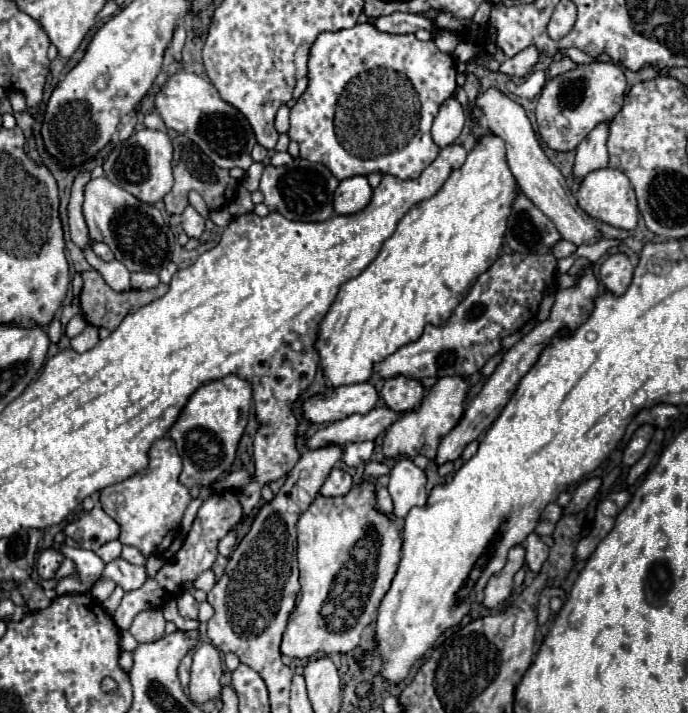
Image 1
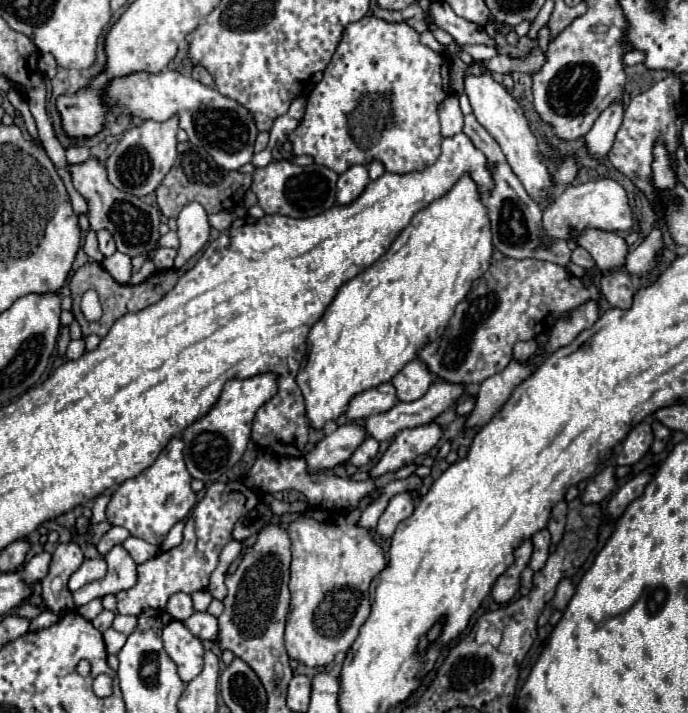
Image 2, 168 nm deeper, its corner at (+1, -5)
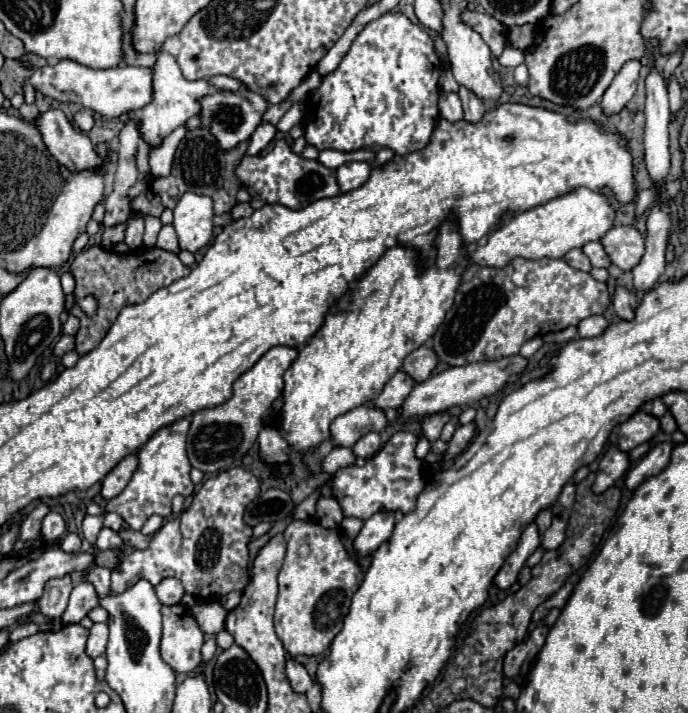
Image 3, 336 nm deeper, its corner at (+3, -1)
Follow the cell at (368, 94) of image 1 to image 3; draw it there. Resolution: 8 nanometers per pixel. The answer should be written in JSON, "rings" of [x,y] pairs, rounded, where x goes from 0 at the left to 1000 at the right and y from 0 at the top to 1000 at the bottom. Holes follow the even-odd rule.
{"rings":[[[561,17],[544,31],[532,34],[526,45],[515,53],[506,76],[494,93],[468,109],[468,118],[448,135],[445,149],[451,154],[442,171],[442,194],[459,210],[555,210],[567,208],[573,216],[608,213],[622,205],[622,196],[637,171],[637,109],[640,109],[640,84],[631,73],[631,59],[619,42],[596,31],[581,17]]]}

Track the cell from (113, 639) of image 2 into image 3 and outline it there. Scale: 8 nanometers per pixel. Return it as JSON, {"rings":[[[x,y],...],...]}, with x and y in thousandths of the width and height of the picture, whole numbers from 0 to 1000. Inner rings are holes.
{"rings":[[[137,875],[131,881],[131,895],[125,903],[125,917],[131,923],[140,923],[145,917],[151,917],[151,909],[157,903],[157,878],[154,875]]]}

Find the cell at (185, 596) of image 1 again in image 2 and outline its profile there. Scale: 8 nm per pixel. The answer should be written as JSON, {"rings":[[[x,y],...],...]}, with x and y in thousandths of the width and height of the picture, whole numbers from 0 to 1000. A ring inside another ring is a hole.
{"rings":[[[256,830],[247,836],[244,847],[241,847],[241,858],[253,867],[253,870],[270,870],[279,864],[282,853],[279,853],[279,842],[273,833],[267,830]]]}

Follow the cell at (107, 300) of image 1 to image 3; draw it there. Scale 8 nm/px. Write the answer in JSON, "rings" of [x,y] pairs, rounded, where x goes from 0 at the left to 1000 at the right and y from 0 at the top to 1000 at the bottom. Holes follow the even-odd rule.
{"rings":[[[137,345],[137,348],[125,348],[108,362],[108,367],[102,370],[102,384],[110,393],[108,418],[122,418],[125,412],[137,412],[142,421],[142,438],[134,446],[125,446],[125,440],[113,429],[105,429],[102,435],[102,440],[116,446],[116,463],[110,468],[110,494],[119,499],[145,482],[145,477],[157,468],[157,460],[166,454],[166,449],[172,446],[180,429],[209,424],[227,407],[247,401],[250,396],[276,384],[276,376],[270,376],[256,356],[233,348],[206,348],[195,356],[174,359],[145,345]]]}

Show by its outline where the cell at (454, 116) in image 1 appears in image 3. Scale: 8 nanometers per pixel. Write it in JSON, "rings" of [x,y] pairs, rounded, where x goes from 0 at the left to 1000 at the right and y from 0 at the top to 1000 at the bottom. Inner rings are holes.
{"rings":[[[645,129],[640,135],[640,163],[651,171],[666,171],[674,160],[672,160],[672,146],[669,146],[669,137],[666,132],[660,129]]]}

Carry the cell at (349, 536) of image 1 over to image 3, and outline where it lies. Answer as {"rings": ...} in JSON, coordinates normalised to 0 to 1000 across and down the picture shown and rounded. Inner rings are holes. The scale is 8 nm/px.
{"rings":[[[427,729],[413,743],[413,755],[419,771],[404,805],[401,889],[422,920],[465,920],[480,909],[488,886],[494,886],[506,847],[529,816],[529,799],[500,769],[491,741],[477,743],[456,729]]]}

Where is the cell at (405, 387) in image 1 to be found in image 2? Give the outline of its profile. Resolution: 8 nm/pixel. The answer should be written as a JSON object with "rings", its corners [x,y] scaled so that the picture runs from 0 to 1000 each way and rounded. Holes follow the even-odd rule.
{"rings":[[[605,502],[599,508],[593,508],[573,530],[570,530],[570,539],[576,541],[578,547],[578,561],[584,564],[599,564],[599,561],[608,561],[619,553],[619,547],[625,544],[628,539],[628,522],[622,519],[622,513]]]}

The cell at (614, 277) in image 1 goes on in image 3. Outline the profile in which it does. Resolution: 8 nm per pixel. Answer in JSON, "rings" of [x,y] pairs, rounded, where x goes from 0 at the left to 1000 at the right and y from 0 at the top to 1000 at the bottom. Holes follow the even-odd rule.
{"rings":[[[895,401],[892,415],[890,415],[890,429],[892,429],[892,435],[895,435],[895,440],[901,446],[919,449],[922,446],[924,426],[927,426],[927,421],[924,421],[924,415],[916,407],[910,407],[904,401]]]}

